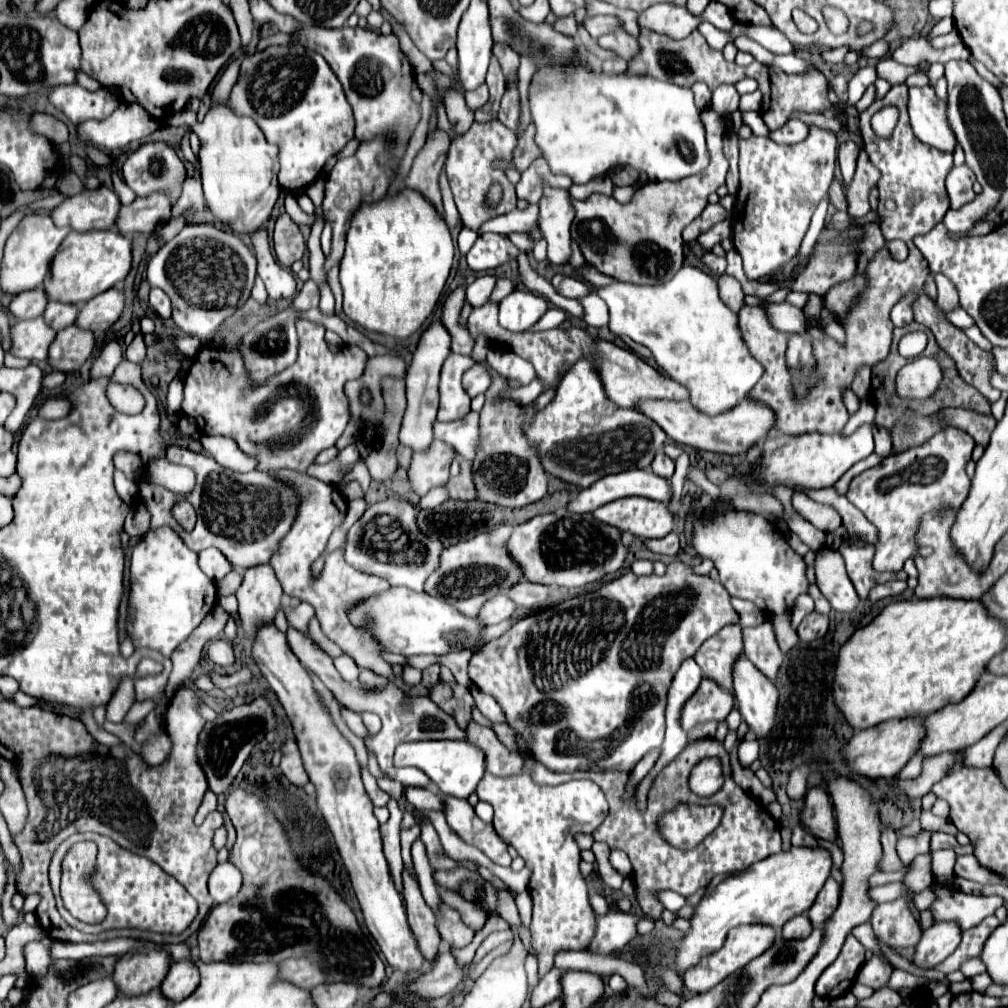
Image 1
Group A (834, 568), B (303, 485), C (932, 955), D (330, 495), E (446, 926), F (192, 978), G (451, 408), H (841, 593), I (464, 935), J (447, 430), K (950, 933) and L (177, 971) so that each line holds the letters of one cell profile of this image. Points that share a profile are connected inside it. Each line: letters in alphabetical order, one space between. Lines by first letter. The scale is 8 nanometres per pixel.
A H
B D
C K
E I
F L
G
J

